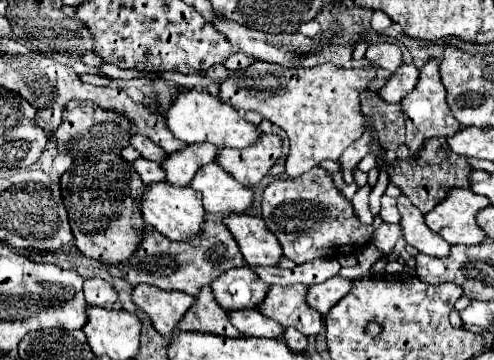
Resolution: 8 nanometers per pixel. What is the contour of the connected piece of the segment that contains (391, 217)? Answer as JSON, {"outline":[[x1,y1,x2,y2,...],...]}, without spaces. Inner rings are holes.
{"outline":[[382,196,382,212,380,212,380,218,384,222,398,222,400,220,400,214,398,214,398,208,396,208,396,198,390,198,390,196]]}

